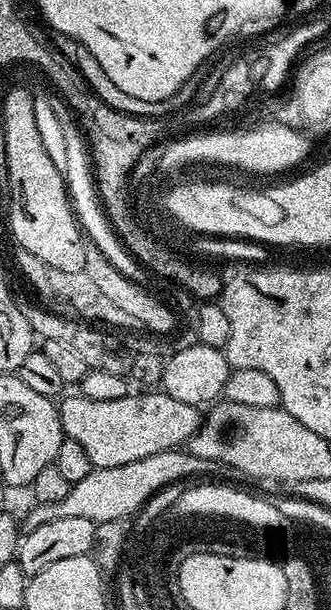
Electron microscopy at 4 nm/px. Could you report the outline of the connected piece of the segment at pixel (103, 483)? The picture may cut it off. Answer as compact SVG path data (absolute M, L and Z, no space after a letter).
M182 447L158 451L156 455L146 455L144 459L136 459L120 467L91 468L84 479L71 484L64 499L47 505L35 504L26 521L24 517L24 525L29 530L41 527L44 523L52 523L52 519L92 519L95 523L130 519L144 507L144 503L148 503L148 499L152 499L152 495L156 495L156 491L168 487L168 483L186 481L190 477L198 479L203 476L201 473L215 472L215 469L214 462L200 459Z

